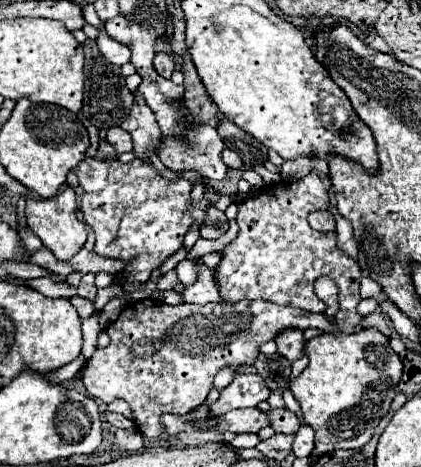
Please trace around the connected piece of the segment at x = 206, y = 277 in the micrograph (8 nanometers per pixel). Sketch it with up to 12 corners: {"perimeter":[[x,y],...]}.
{"perimeter":[[199,263],[199,279],[181,293],[187,303],[221,303],[211,271]]}

